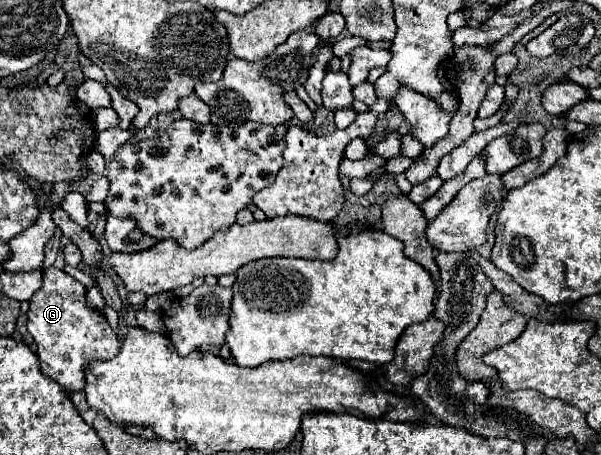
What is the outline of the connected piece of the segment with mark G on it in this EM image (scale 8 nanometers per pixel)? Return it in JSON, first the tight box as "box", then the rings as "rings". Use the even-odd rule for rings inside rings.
{"box":[28,267,120,391],"rings":[[[50,267],[44,271],[44,285],[40,291],[34,293],[30,299],[30,311],[28,311],[28,333],[34,337],[38,349],[36,355],[40,359],[40,371],[56,381],[64,391],[84,391],[84,371],[88,369],[88,363],[92,361],[104,361],[112,359],[120,353],[120,339],[110,329],[104,313],[90,309],[86,303],[86,287],[70,277],[68,273]]]}

